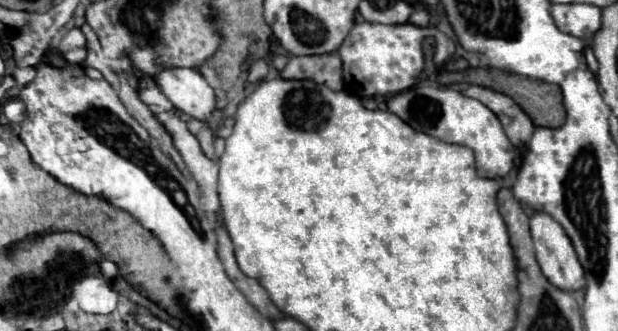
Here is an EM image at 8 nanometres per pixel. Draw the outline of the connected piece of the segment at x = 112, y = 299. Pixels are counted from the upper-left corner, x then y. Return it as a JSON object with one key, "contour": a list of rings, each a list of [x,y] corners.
{"contour":[[[103,275],[83,277],[73,285],[73,293],[85,313],[95,315],[107,315],[115,311],[119,303],[119,293],[109,285],[109,281]]]}

